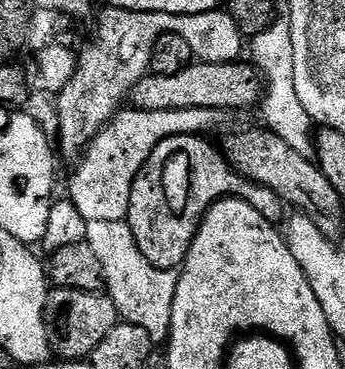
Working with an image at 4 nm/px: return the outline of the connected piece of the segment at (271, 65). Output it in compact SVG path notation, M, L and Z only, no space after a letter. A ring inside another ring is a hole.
M287 18L276 19L271 27L261 30L261 34L252 37L249 44L249 54L252 63L264 75L266 80L265 114L266 127L277 133L283 141L288 142L297 154L314 159L317 151L314 143L315 123L305 106L302 105L297 95L297 84L294 81L294 49L293 34L291 33L291 21Z

